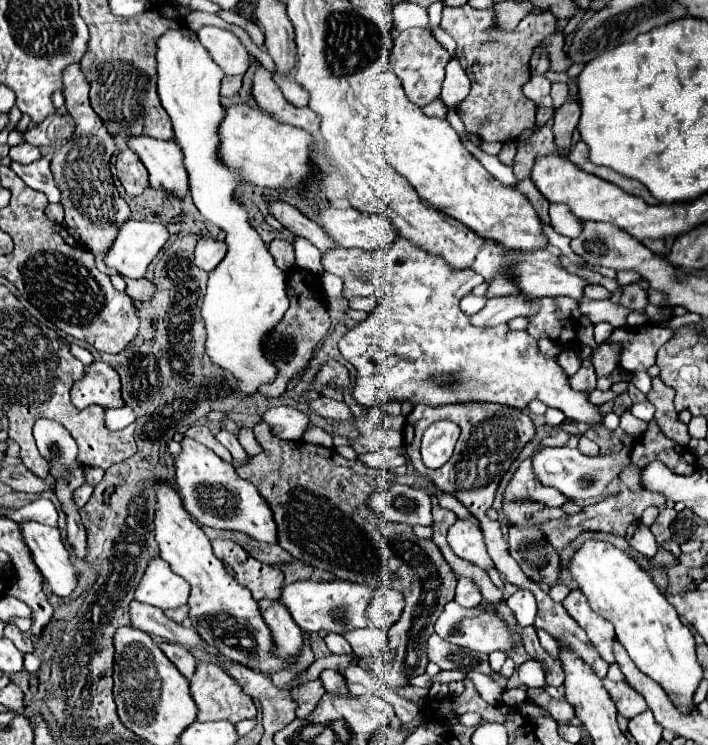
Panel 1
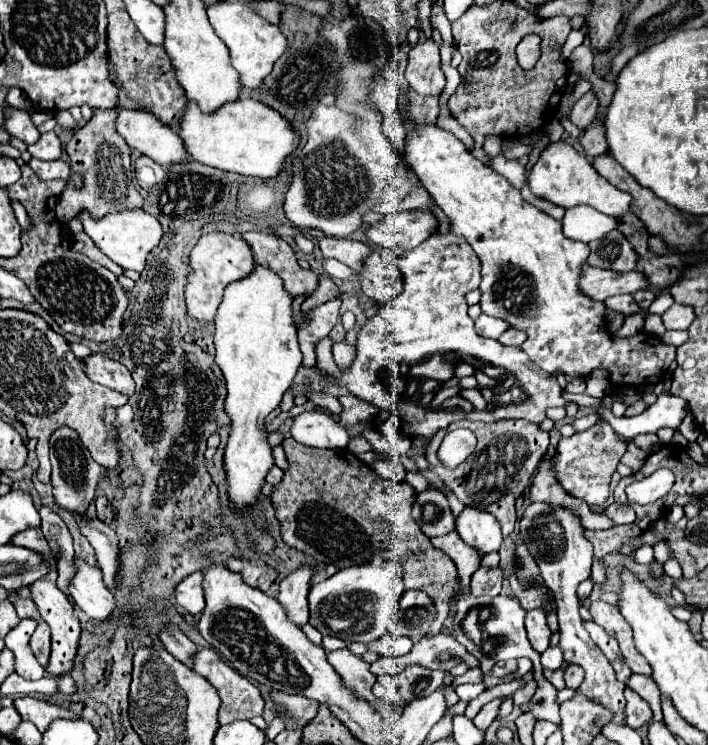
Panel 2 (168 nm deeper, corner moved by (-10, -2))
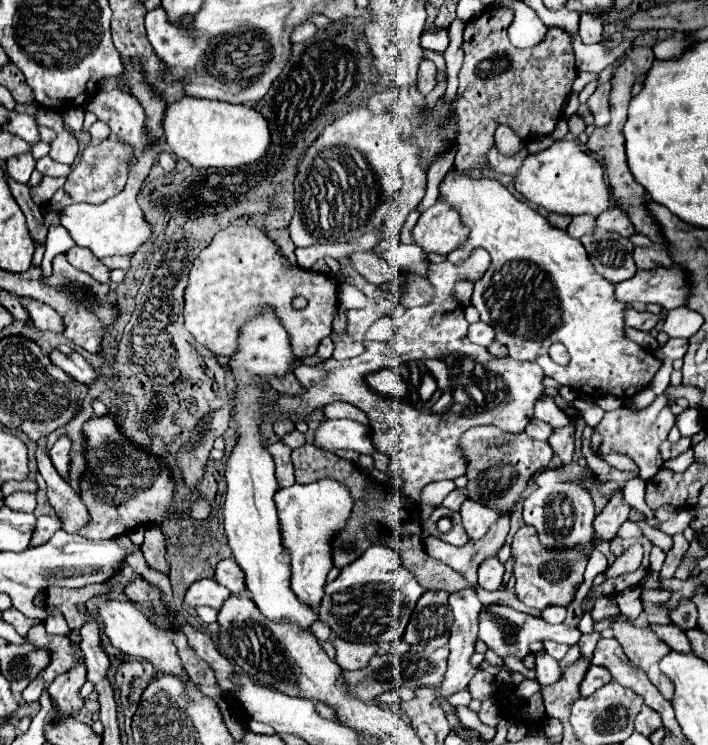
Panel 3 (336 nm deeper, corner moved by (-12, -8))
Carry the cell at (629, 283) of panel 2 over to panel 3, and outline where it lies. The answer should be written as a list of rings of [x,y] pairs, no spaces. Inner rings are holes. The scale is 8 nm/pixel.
[[[672,265],[670,269],[658,267],[652,271],[638,271],[632,279],[614,285],[616,301],[630,305],[636,301],[658,303],[664,309],[676,309],[684,305],[688,297],[686,273]]]

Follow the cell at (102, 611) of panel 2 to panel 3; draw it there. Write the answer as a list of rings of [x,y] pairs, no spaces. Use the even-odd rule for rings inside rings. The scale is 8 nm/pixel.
[[[106,599],[104,603],[98,605],[98,617],[104,623],[104,633],[108,635],[108,639],[122,653],[144,657],[162,673],[174,673],[174,675],[184,673],[184,667],[180,663],[180,657],[178,657],[178,651],[176,651],[176,647],[172,643],[172,635],[168,631],[152,625],[150,619],[142,611],[138,611],[132,603]]]

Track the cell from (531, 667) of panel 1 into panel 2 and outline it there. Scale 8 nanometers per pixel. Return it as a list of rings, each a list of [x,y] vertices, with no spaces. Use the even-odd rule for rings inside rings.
[[[558,645],[556,647],[548,647],[542,653],[542,665],[548,667],[548,669],[558,669],[562,665],[562,649]]]

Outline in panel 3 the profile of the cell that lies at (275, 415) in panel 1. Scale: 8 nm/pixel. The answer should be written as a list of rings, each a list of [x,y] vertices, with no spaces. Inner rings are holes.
[[[326,419],[318,425],[314,433],[314,445],[322,451],[338,451],[352,449],[358,453],[372,455],[376,449],[372,447],[370,433],[364,425],[352,419]]]

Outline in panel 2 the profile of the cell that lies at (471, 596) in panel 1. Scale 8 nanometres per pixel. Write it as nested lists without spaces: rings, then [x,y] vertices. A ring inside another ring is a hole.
[[[480,567],[474,575],[472,575],[472,583],[470,583],[470,591],[472,595],[498,595],[500,593],[500,587],[502,587],[502,569],[500,567],[492,567],[492,569],[486,569],[486,567]]]

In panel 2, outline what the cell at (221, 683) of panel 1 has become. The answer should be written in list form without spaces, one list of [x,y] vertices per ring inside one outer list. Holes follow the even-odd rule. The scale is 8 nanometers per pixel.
[[[202,647],[194,653],[194,665],[192,669],[196,673],[200,673],[202,677],[206,677],[218,691],[220,699],[222,699],[222,705],[220,705],[220,711],[218,711],[218,721],[220,725],[228,725],[232,721],[238,721],[238,719],[252,719],[256,715],[262,715],[264,711],[264,699],[258,691],[258,687],[254,687],[246,677],[242,677],[240,673],[236,673],[232,667],[228,667],[220,657],[218,653],[212,649],[212,647]]]

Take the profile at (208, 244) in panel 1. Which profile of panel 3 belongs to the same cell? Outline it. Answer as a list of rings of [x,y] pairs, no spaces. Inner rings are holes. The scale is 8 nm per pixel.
[[[228,227],[218,231],[212,243],[200,251],[192,263],[186,287],[184,321],[192,337],[218,355],[236,351],[240,325],[250,319],[260,305],[272,305],[280,323],[290,333],[292,351],[296,357],[310,357],[322,337],[332,333],[332,317],[338,305],[338,285],[322,273],[290,267],[280,257],[278,247],[258,227]],[[304,297],[308,305],[294,309],[292,299]]]

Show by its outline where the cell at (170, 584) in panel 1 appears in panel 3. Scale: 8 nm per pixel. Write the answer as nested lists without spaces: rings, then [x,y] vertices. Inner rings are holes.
[[[200,579],[188,587],[184,595],[184,603],[188,603],[190,607],[206,605],[206,607],[220,609],[228,597],[230,597],[230,591],[220,583],[216,583],[214,579]]]

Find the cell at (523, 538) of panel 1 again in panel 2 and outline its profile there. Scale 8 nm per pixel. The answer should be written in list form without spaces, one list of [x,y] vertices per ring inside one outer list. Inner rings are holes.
[[[530,503],[520,519],[520,533],[526,537],[526,545],[538,567],[542,569],[542,579],[546,587],[552,589],[558,607],[558,621],[560,621],[560,649],[564,651],[564,659],[570,663],[580,665],[586,671],[584,683],[580,685],[580,693],[586,693],[592,701],[608,705],[614,709],[616,717],[612,723],[624,723],[624,687],[610,665],[610,661],[600,653],[600,649],[590,641],[590,635],[584,629],[584,621],[580,617],[580,601],[578,601],[578,585],[590,577],[592,567],[592,543],[584,537],[584,527],[580,523],[578,513],[568,507],[556,507],[548,503]]]

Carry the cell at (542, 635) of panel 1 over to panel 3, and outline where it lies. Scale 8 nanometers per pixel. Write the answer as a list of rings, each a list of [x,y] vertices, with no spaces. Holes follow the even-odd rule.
[[[546,607],[540,617],[546,621],[546,623],[562,623],[564,617],[566,617],[566,609],[564,607]]]

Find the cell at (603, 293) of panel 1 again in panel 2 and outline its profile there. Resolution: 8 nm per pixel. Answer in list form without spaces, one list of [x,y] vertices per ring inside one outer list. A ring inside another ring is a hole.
[[[614,295],[614,297],[606,299],[606,307],[608,307],[608,309],[614,309],[614,311],[618,311],[618,313],[622,313],[624,317],[642,311],[642,309],[638,307],[638,303],[634,301],[632,295]]]

